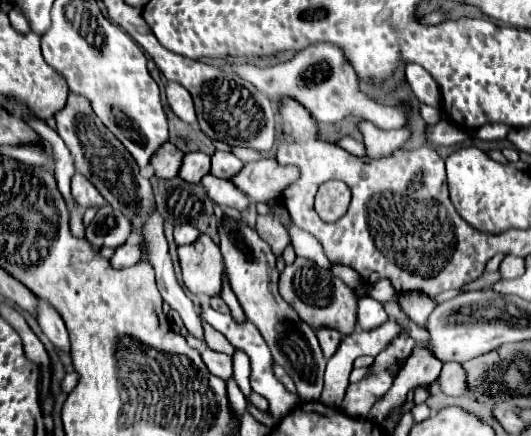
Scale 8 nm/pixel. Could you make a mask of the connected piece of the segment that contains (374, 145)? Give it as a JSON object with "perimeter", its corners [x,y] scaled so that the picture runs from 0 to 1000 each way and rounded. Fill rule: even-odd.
{"perimeter":[[[678,278],[674,300],[685,314],[685,333],[693,342],[697,360],[716,360],[716,356],[734,356],[738,346],[753,342],[761,323],[768,323],[772,305],[768,300],[716,300],[701,291],[693,278]]]}

